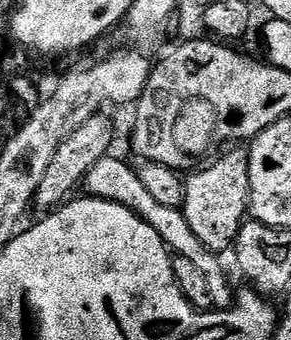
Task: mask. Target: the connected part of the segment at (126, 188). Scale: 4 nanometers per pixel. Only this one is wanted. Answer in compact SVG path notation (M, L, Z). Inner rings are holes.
M115 156L98 160L98 164L94 164L94 168L90 168L90 172L85 176L82 186L83 189L88 189L85 191L93 197L105 198L110 202L121 202L124 206L131 207L164 237L165 246L171 248L177 255L192 258L200 265L202 272L206 272L206 280L210 280L213 303L224 308L233 305L234 290L232 294L232 286L228 283L227 276L220 271L219 264L212 259L215 257L192 233L192 228L184 215L183 209L178 206L158 204L158 200L150 193L150 188L146 188L146 184L142 184L142 180L137 176L133 163L123 162L122 159L115 158Z

